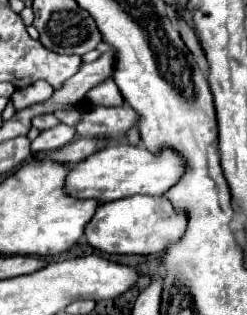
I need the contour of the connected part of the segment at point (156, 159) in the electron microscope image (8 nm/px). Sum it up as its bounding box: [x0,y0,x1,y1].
[65,143,187,203]

